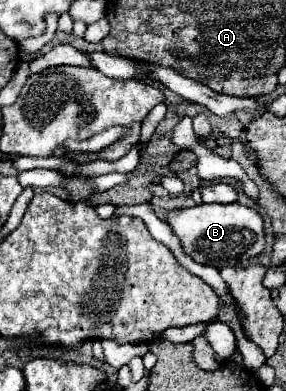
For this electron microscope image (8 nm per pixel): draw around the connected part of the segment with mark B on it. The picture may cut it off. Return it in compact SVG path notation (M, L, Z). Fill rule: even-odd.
M241 203L231 205L197 205L189 209L169 211L167 217L173 233L181 239L181 245L189 257L203 265L217 265L217 269L229 265L243 265L263 253L265 227L259 211Z

